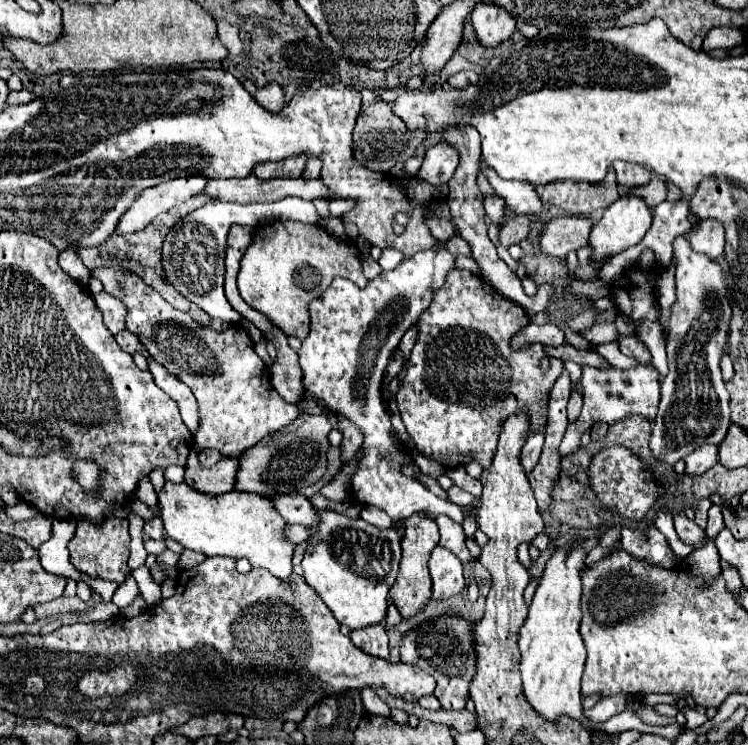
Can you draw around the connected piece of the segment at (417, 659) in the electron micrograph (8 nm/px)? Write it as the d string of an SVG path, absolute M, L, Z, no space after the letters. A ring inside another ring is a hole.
M445 615L441 619L425 621L423 625L403 633L399 645L401 661L415 665L435 677L437 681L435 697L441 701L443 709L465 709L465 703L469 699L469 685L477 673L475 665L477 655L475 655L475 637L473 637L473 627L477 623L473 619L463 619L457 615ZM441 619L445 619L445 623Z

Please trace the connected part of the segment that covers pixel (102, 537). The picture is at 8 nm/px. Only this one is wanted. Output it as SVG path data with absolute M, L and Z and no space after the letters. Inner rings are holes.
M107 517L101 523L95 523L91 519L79 519L77 529L73 539L69 541L69 553L71 553L71 563L75 569L79 569L83 575L91 579L105 579L113 581L117 585L125 583L129 577L129 521L127 519L115 519Z

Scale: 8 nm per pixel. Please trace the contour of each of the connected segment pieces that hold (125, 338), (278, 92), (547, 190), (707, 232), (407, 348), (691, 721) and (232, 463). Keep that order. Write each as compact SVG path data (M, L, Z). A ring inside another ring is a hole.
M125 329L125 331L121 331L121 333L117 333L117 335L115 335L115 339L117 339L117 343L119 343L119 345L129 353L129 355L133 355L133 353L141 353L141 355L149 357L149 355L147 355L145 345L141 345L141 343L139 343L139 339L137 339L133 333L129 333L127 329Z
M243 81L243 87L253 95L253 99L265 107L267 111L279 113L285 107L285 89L279 83L267 83L263 87L255 85L253 81Z
M611 171L601 183L587 181L551 181L539 189L539 197L547 205L555 205L569 215L589 215L595 209L607 209L619 199L615 173Z
M699 219L697 227L691 233L687 233L687 239L691 241L693 251L705 253L711 259L723 255L725 233L723 233L723 223L719 223L717 219Z
M411 327L411 331L407 331L407 333L403 335L403 339L401 339L399 347L397 347L397 351L399 351L401 357L403 357L403 367L405 367L407 359L409 359L409 353L411 353L415 341L417 341L417 327Z
M687 709L687 711L683 711L683 713L685 713L685 717L687 717L687 727L689 727L689 729L697 729L699 725L703 725L703 723L707 721L707 717L701 715L701 713L697 713L695 709Z
M195 451L187 457L187 469L185 469L185 483L189 483L193 489L219 495L233 491L235 477L239 471L239 459L241 457L223 457L213 467L205 469L199 465Z

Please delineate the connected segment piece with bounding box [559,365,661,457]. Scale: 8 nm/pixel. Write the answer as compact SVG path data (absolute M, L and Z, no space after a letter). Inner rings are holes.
M583 365L583 375L579 379L583 389L583 411L577 421L569 423L567 433L559 445L561 457L571 455L579 449L583 433L587 433L597 423L615 425L627 415L643 415L645 419L653 421L655 411L659 407L661 399L661 385L659 385L659 373L651 365L637 365L633 369L595 369Z

